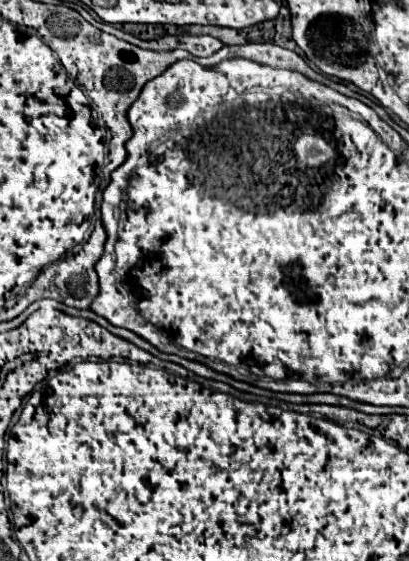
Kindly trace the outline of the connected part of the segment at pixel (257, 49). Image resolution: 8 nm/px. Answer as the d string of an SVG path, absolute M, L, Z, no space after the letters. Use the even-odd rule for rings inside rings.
M245 43L245 45L225 45L221 47L217 53L205 57L205 59L199 59L201 65L217 65L221 61L227 61L227 59L235 59L235 57L243 57L243 59L251 59L255 63L261 63L261 65L269 65L269 67L281 67L281 69L291 69L291 71L299 71L303 73L305 77L309 79L315 79L319 83L325 83L329 87L333 87L335 91L343 93L343 95L349 95L349 97L355 97L359 95L359 91L353 91L349 89L345 83L339 83L339 81L333 81L331 77L323 75L323 73L315 73L295 51L289 51L289 49L283 49L283 47L277 47L277 45L271 45L271 43Z

